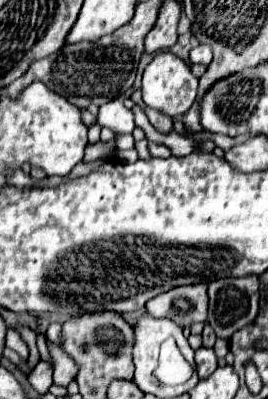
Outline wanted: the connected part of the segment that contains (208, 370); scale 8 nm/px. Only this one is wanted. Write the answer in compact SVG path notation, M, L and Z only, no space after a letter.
M201 346L199 350L195 350L195 364L197 364L197 374L199 378L207 378L215 372L217 368L217 358L213 348L205 348Z

